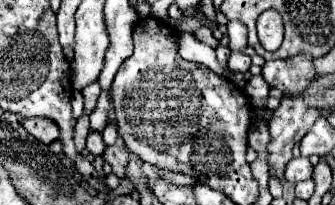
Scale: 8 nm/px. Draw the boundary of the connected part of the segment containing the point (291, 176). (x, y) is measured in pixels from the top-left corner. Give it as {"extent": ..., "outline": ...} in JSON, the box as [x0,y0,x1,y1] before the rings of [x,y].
{"extent":[286,157,312,183],"outline":[[[296,157],[290,159],[286,165],[286,181],[290,183],[298,183],[298,181],[306,181],[312,177],[312,163],[306,157]]]}

